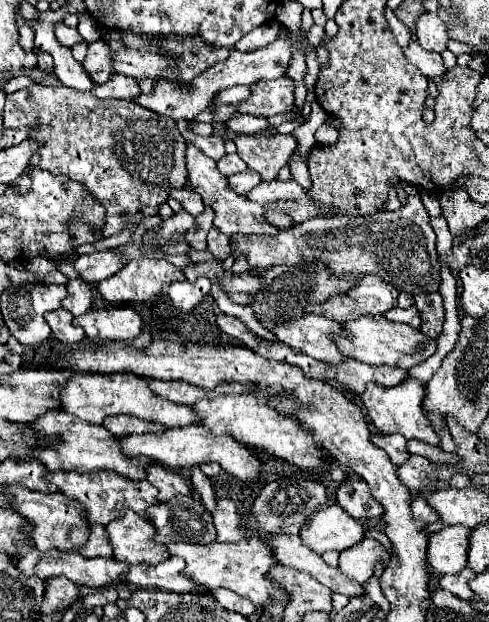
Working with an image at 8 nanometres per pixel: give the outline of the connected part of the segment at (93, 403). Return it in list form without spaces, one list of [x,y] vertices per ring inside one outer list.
[[[110,373],[110,375],[72,375],[68,385],[60,393],[62,411],[72,413],[88,423],[102,423],[110,415],[134,415],[144,421],[162,423],[164,427],[186,427],[192,423],[200,423],[198,415],[192,411],[190,405],[174,405],[158,397],[148,387],[148,377],[136,373]]]

